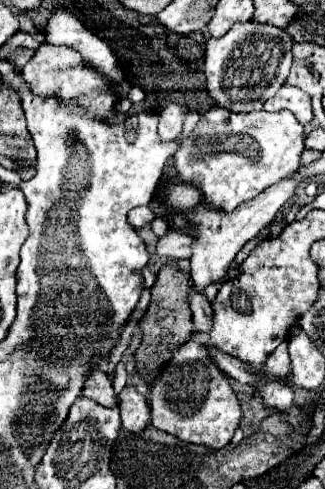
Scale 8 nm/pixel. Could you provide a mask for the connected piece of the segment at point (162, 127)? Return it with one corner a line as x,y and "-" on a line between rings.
170,103
160,111
160,123
158,123
158,137
164,141
174,141
182,133
184,119
188,115
188,107
180,103

